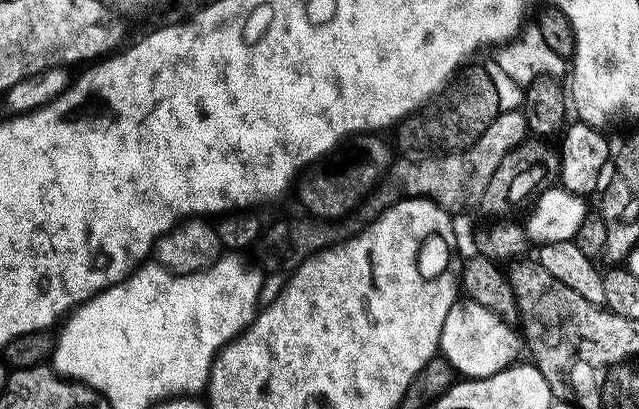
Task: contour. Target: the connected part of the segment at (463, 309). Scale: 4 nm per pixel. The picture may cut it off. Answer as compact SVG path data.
M468 299L454 301L443 323L440 356L445 356L450 367L458 369L460 376L465 379L490 377L510 365L518 364L523 357L523 337L514 326L513 330L505 321L508 320L502 314L495 309L488 309L483 303Z

